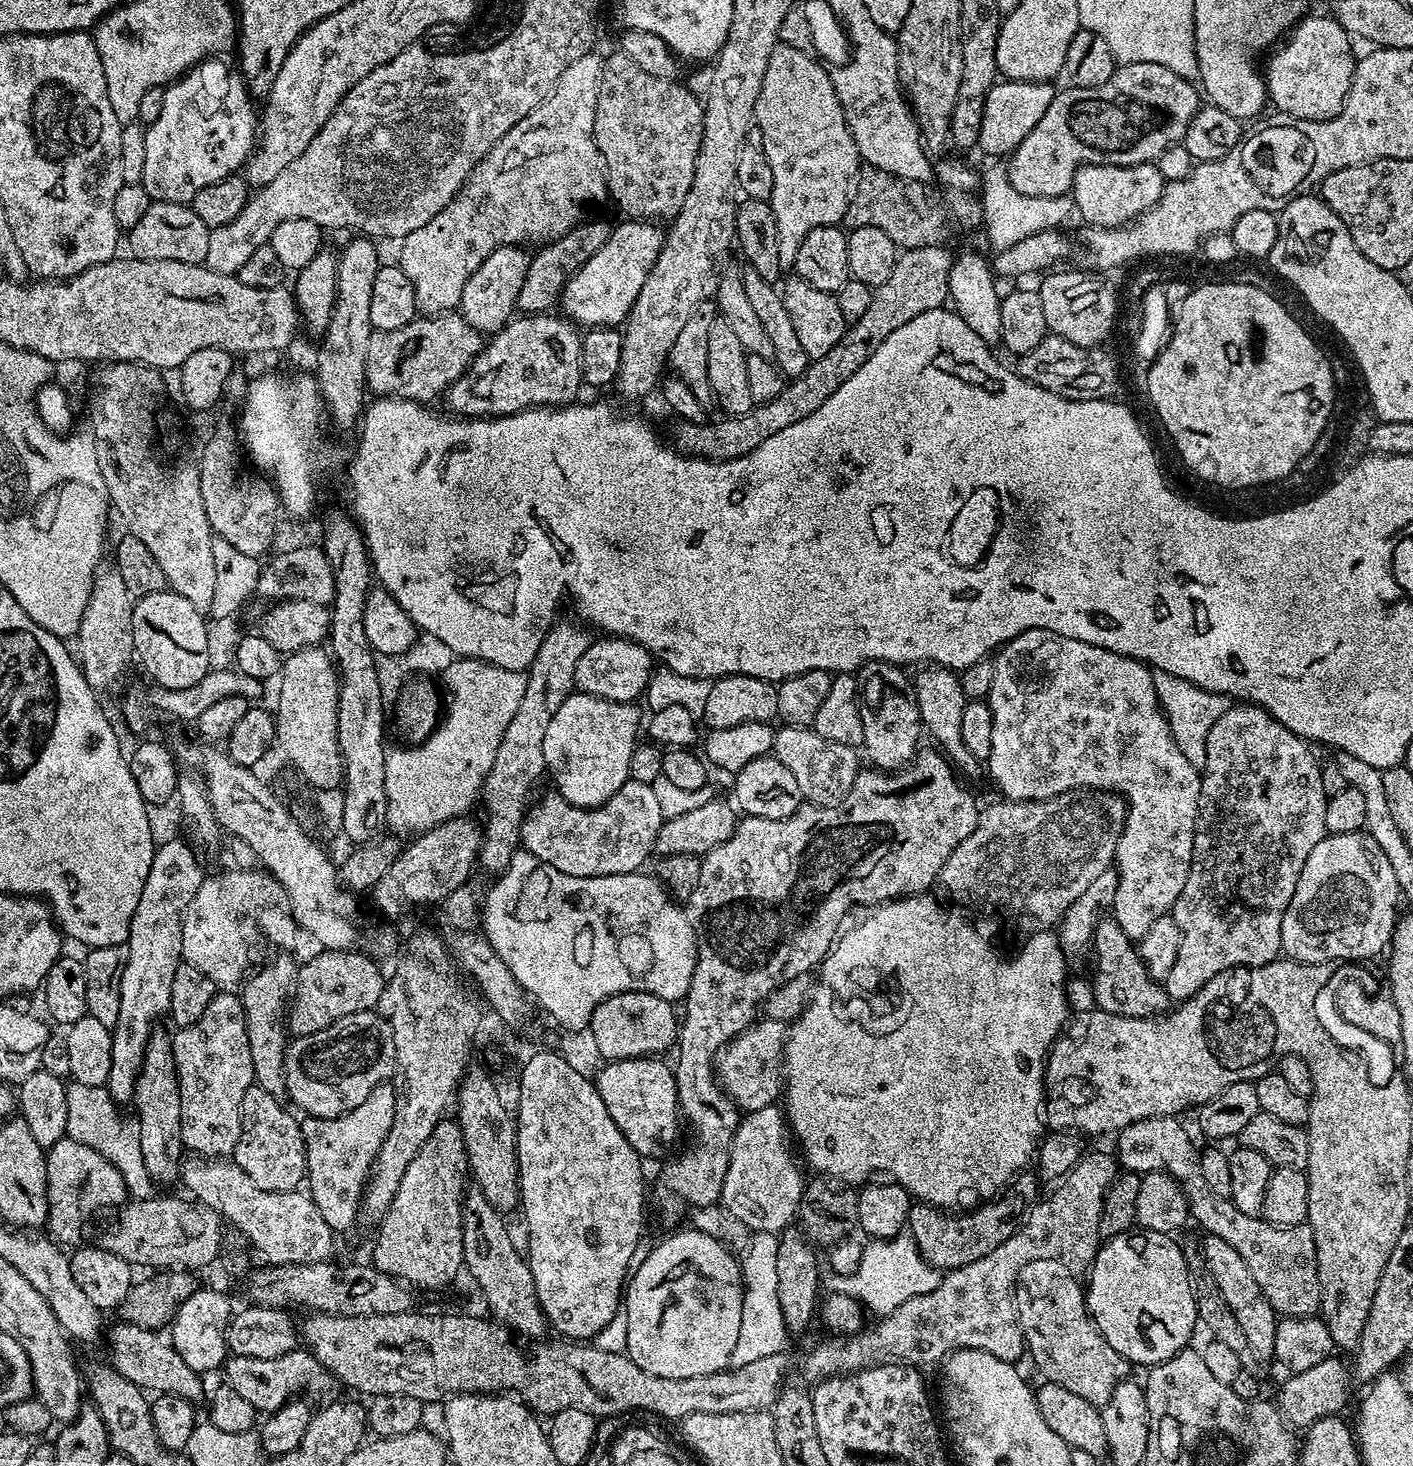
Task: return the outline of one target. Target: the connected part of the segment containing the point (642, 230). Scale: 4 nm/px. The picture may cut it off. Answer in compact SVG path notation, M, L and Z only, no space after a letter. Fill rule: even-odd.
M628 218L625 224L617 223L613 227L610 234L610 242L606 242L606 246L602 246L602 250L598 250L598 254L594 254L594 258L590 258L590 262L586 262L576 271L575 274L568 277L562 289L562 309L565 317L571 318L577 325L585 326L620 326L625 323L630 314L630 310L634 306L634 302L638 298L638 294L642 290L642 286L646 282L646 278L650 274L650 270L656 265L660 251L666 241L665 233L660 233L655 228L655 223L649 222L644 218Z

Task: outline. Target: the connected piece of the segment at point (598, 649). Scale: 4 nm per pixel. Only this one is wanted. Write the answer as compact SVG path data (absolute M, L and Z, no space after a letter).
M604 634L593 639L592 645L582 654L575 675L577 689L601 696L608 702L639 701L640 691L648 684L652 676L652 656L649 645L639 639L623 634Z

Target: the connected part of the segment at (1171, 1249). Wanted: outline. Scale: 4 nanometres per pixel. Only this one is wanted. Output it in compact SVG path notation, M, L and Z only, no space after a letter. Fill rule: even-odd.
M1129 1230L1111 1237L1096 1253L1086 1283L1086 1303L1096 1328L1133 1365L1151 1366L1170 1359L1189 1347L1189 1340L1197 1322L1197 1293L1194 1280L1188 1277L1184 1252L1171 1235L1147 1230Z

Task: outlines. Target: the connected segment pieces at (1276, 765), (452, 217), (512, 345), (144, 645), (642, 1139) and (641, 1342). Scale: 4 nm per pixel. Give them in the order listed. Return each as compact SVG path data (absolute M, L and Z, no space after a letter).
M1247 702L1233 703L1224 712L1217 724L1214 741L1210 750L1210 765L1208 776L1206 772L1206 796L1212 799L1216 807L1216 816L1220 821L1216 824L1216 833L1212 836L1212 845L1204 856L1204 881L1200 884L1200 901L1196 904L1196 940L1192 944L1192 953L1188 957L1180 958L1166 975L1166 991L1172 998L1187 998L1194 995L1199 988L1204 988L1208 982L1220 972L1231 972L1233 968L1251 966L1254 964L1269 964L1281 955L1280 947L1284 944L1284 919L1288 911L1293 911L1296 891L1299 890L1300 875L1306 866L1306 858L1310 858L1310 850L1322 842L1328 832L1327 810L1330 801L1330 791L1323 785L1325 765L1316 757L1311 743L1304 737L1294 734L1278 718L1274 717L1258 704Z
M594 50L569 60L555 90L484 155L479 166L468 175L464 189L443 210L434 214L426 226L403 237L404 256L413 260L410 272L419 295L423 299L425 296L436 310L455 309L468 289L471 276L500 248L523 245L524 239L544 242L553 234L566 232L581 219L580 207L583 204L609 195L608 158L598 139L603 60L603 55Z
M524 314L495 333L495 336L481 349L467 372L446 389L448 404L452 407L449 409L468 418L491 418L509 416L515 412L523 412L526 408L564 406L575 401L576 391L582 388L584 378L585 341L582 339L581 329L575 323L569 322L563 315L552 315Z
M171 590L155 592L139 597L132 606L132 633L134 634L134 656L153 676L155 683L170 690L185 690L210 671L208 664L208 628L204 625L205 613L182 598L182 594Z
M639 1056L633 1060L613 1060L603 1065L597 1076L594 1076L594 1083L602 1102L606 1102L606 1110L610 1118L614 1118L614 1126L630 1142L630 1146L641 1157L651 1156L657 1150L656 1143L660 1135L672 1124L672 1119L678 1116L678 1094L676 1093L676 1073L671 1067L663 1064L663 1059Z
M687 1230L664 1240L653 1252L645 1255L642 1266L638 1266L636 1272L631 1273L626 1284L626 1295L622 1300L622 1311L626 1314L626 1326L628 1327L628 1351L627 1355L642 1370L646 1370L654 1376L662 1378L694 1378L698 1374L710 1374L711 1372L722 1372L729 1367L728 1359L734 1354L734 1346L738 1342L738 1330L742 1327L742 1302L744 1301L744 1286L742 1283L742 1268L731 1251L723 1244L710 1238L704 1232Z

